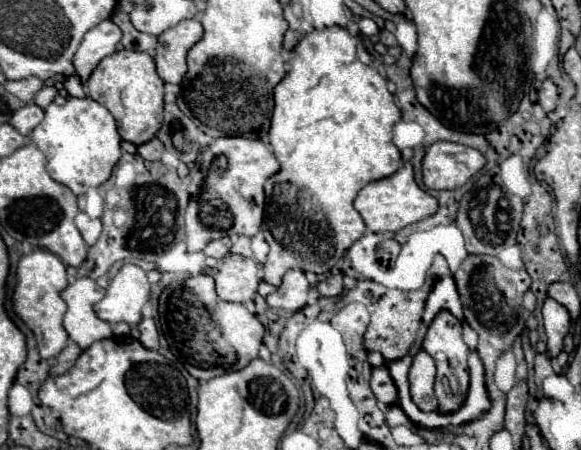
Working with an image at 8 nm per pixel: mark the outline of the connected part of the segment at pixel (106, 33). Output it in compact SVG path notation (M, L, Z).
M110 19L98 23L94 29L90 29L84 35L84 39L74 55L74 67L76 67L76 73L82 79L82 83L88 81L90 73L104 57L108 57L116 51L116 45L120 43L120 39L122 39L122 31Z

